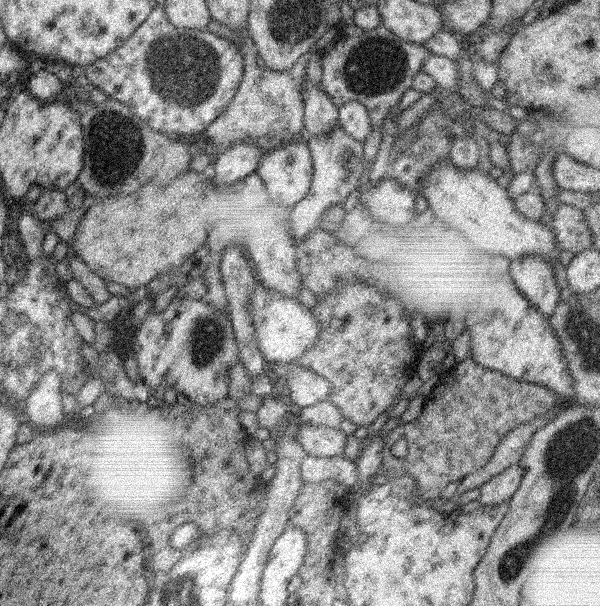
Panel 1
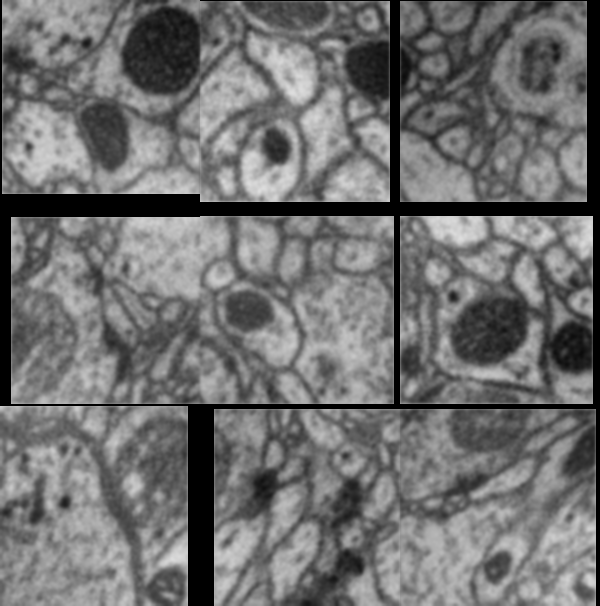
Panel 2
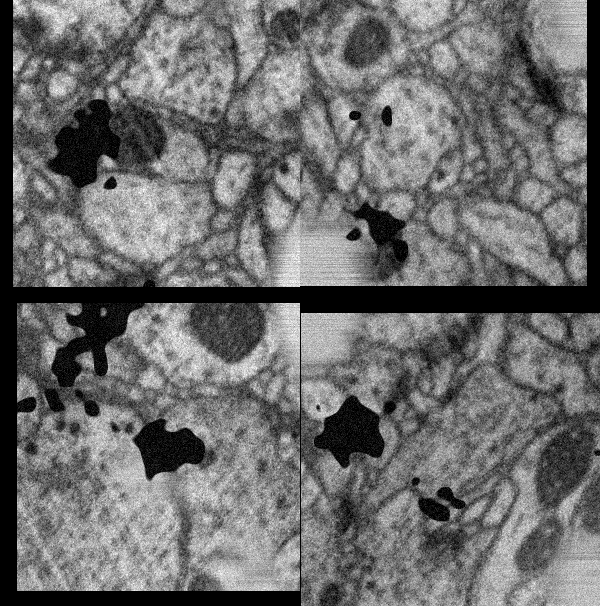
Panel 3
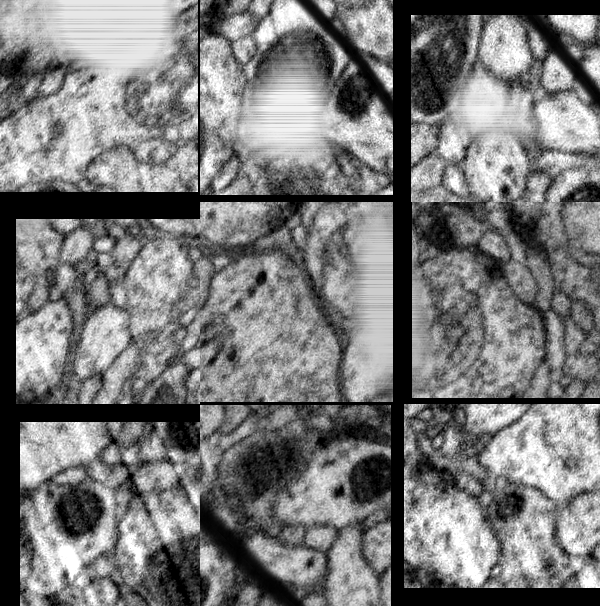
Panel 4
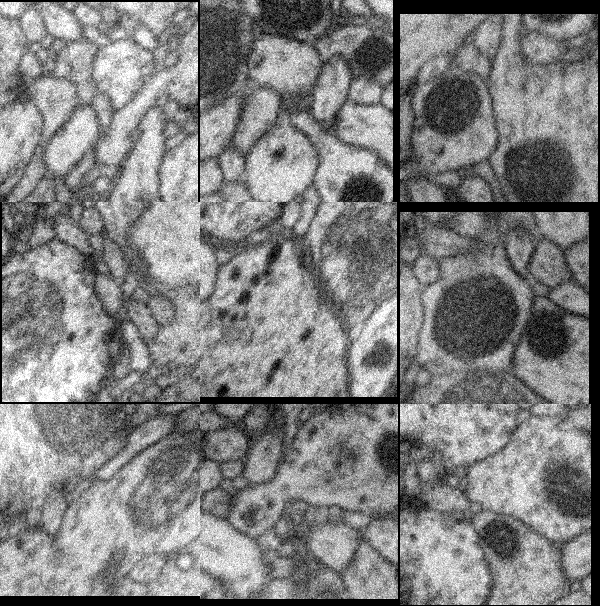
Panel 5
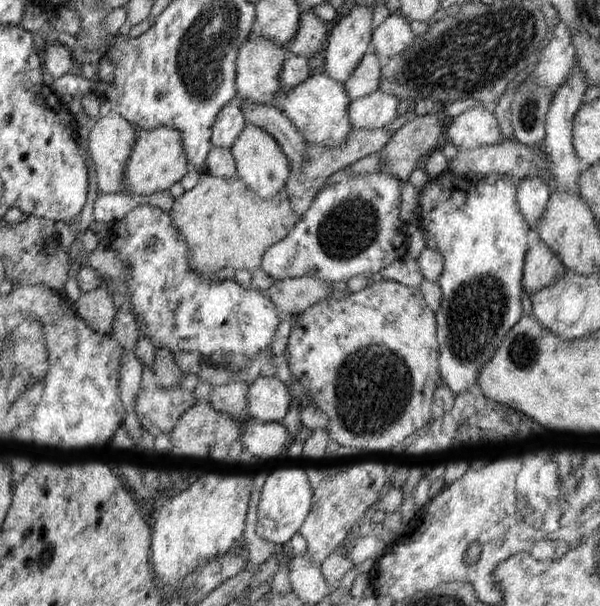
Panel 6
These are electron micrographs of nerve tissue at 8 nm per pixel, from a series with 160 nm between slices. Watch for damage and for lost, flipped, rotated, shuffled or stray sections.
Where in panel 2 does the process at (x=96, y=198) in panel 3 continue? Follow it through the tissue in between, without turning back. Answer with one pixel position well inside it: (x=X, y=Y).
(x=179, y=244)

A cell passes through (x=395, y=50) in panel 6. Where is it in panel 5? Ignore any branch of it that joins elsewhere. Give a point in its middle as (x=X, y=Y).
(x=230, y=444)

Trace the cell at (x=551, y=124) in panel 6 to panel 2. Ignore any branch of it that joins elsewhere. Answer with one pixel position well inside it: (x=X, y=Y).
(x=580, y=232)

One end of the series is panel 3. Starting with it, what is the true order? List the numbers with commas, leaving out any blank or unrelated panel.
3, 1, 2, 5, 4, 6

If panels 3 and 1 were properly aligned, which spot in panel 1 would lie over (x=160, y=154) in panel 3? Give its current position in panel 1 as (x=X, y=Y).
(x=144, y=168)

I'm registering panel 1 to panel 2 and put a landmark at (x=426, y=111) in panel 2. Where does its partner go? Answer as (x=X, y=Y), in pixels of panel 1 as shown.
(x=425, y=108)

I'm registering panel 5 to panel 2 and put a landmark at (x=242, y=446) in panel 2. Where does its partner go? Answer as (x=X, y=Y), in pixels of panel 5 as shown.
(x=3, y=52)

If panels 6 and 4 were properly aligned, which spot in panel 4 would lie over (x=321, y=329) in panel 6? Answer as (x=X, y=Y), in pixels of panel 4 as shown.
(x=146, y=526)

